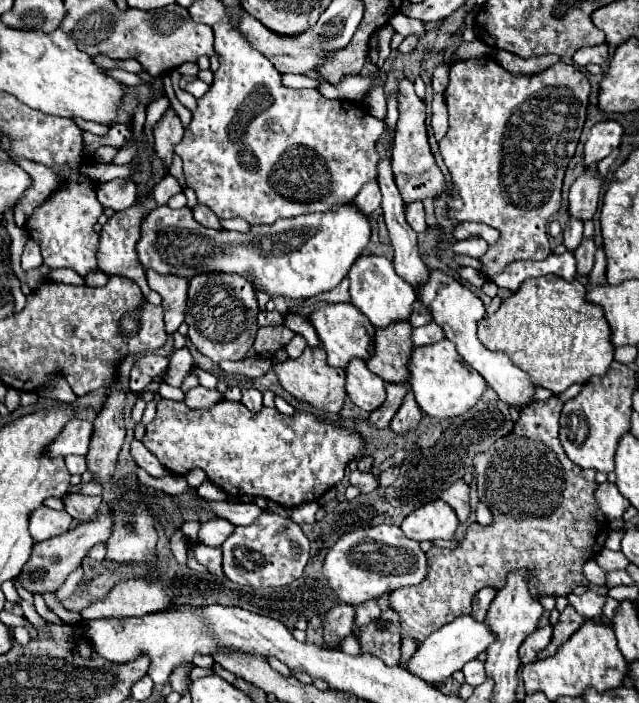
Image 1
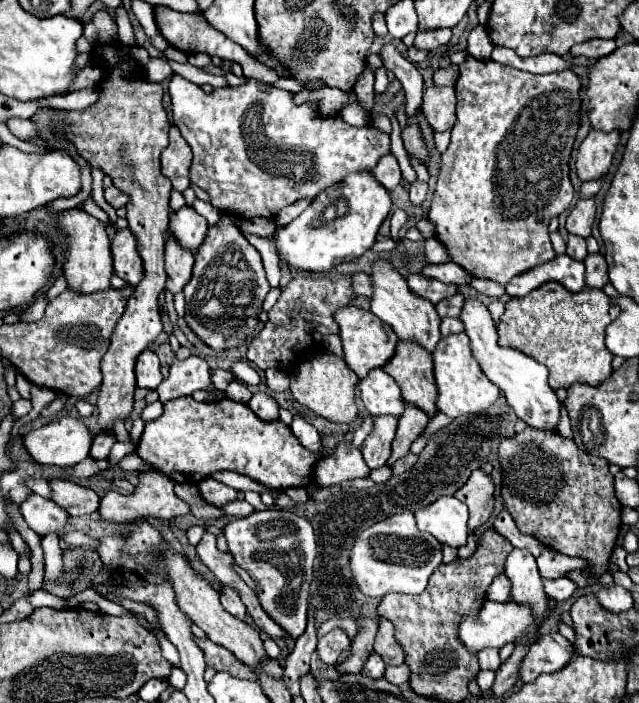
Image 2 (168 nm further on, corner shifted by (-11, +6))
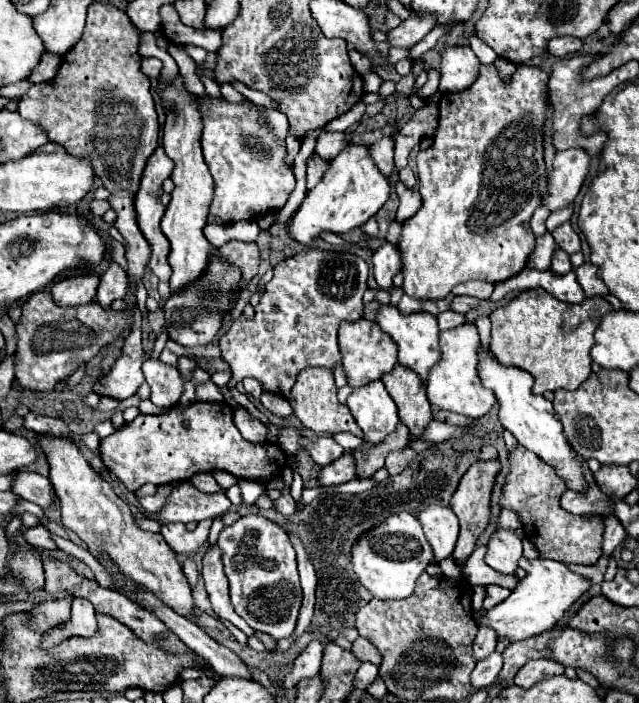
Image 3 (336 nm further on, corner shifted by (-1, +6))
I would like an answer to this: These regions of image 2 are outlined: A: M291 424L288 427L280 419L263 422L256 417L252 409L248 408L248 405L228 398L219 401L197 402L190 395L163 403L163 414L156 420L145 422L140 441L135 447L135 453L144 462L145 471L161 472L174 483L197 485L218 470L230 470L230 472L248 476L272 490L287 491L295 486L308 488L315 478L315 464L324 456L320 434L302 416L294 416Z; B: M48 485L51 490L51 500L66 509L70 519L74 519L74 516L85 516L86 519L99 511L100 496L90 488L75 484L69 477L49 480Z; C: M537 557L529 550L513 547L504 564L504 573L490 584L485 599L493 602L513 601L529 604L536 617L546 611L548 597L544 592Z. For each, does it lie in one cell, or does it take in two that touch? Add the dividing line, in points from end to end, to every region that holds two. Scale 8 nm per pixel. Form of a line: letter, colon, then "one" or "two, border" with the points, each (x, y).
A: two, border (290, 427), (291, 433), (307, 449), (316, 453), (321, 452)
B: one
C: two, border (504, 573), (511, 585), (511, 600)

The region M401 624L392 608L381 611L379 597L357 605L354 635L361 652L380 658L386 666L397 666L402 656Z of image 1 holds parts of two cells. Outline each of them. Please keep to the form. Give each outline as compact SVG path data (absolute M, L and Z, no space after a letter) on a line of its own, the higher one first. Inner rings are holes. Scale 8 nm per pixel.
M379 597L357 605L354 618L354 635L358 635L358 630L364 628L366 624L369 624L375 618L378 618L379 614L381 614Z
M392 608L381 611L378 618L358 630L361 652L380 658L386 666L397 666L402 656L401 624L398 612Z

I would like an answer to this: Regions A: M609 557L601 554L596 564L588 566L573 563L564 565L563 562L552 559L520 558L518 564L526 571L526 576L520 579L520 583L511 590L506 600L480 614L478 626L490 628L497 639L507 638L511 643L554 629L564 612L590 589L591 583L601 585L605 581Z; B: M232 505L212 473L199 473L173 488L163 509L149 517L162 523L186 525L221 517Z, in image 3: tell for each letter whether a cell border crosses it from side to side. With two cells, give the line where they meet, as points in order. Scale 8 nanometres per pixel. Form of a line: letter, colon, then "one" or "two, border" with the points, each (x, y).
A: two, border (564, 565), (578, 573), (591, 582)
B: two, border (189, 482), (200, 493), (206, 494), (222, 491)

